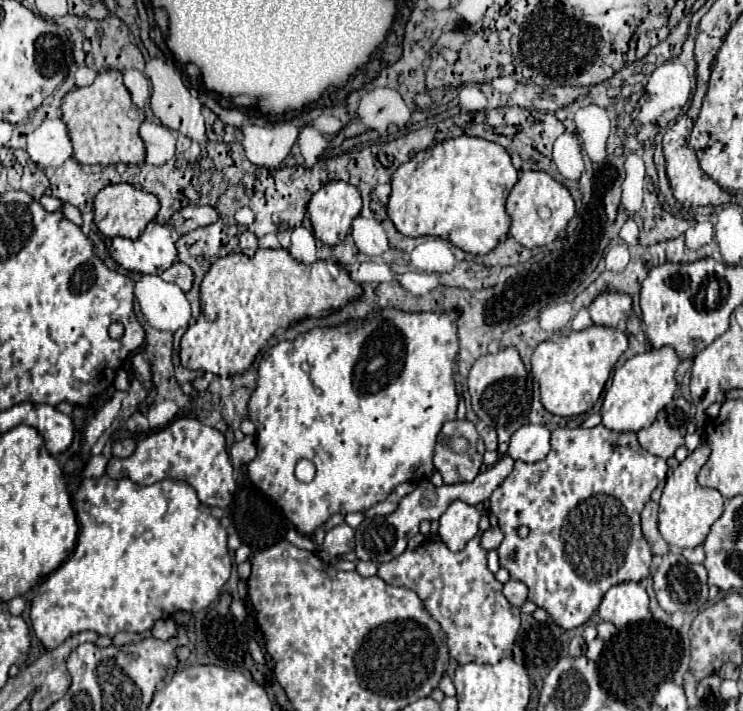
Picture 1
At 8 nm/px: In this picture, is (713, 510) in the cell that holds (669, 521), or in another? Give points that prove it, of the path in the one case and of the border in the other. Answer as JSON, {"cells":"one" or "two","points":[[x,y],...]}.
{"cells":"one","points":[[671,514],[683,502],[710,498]]}

